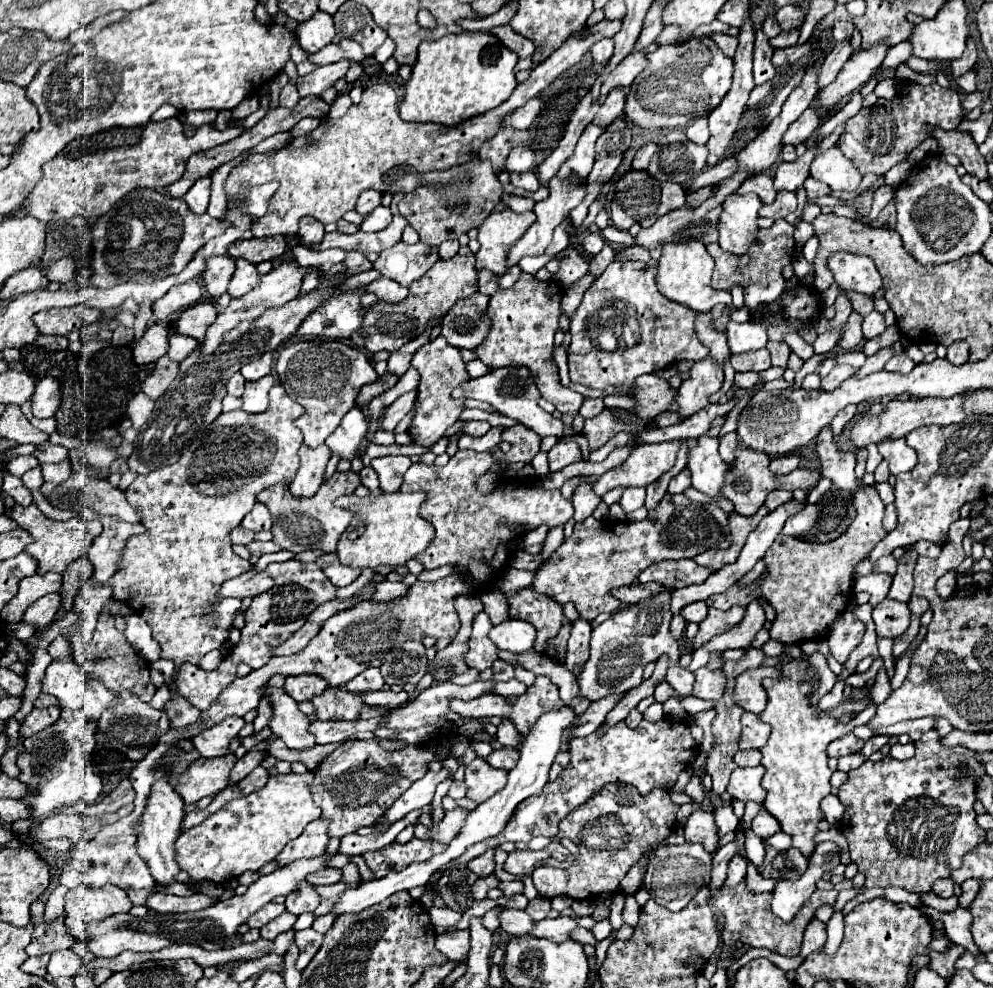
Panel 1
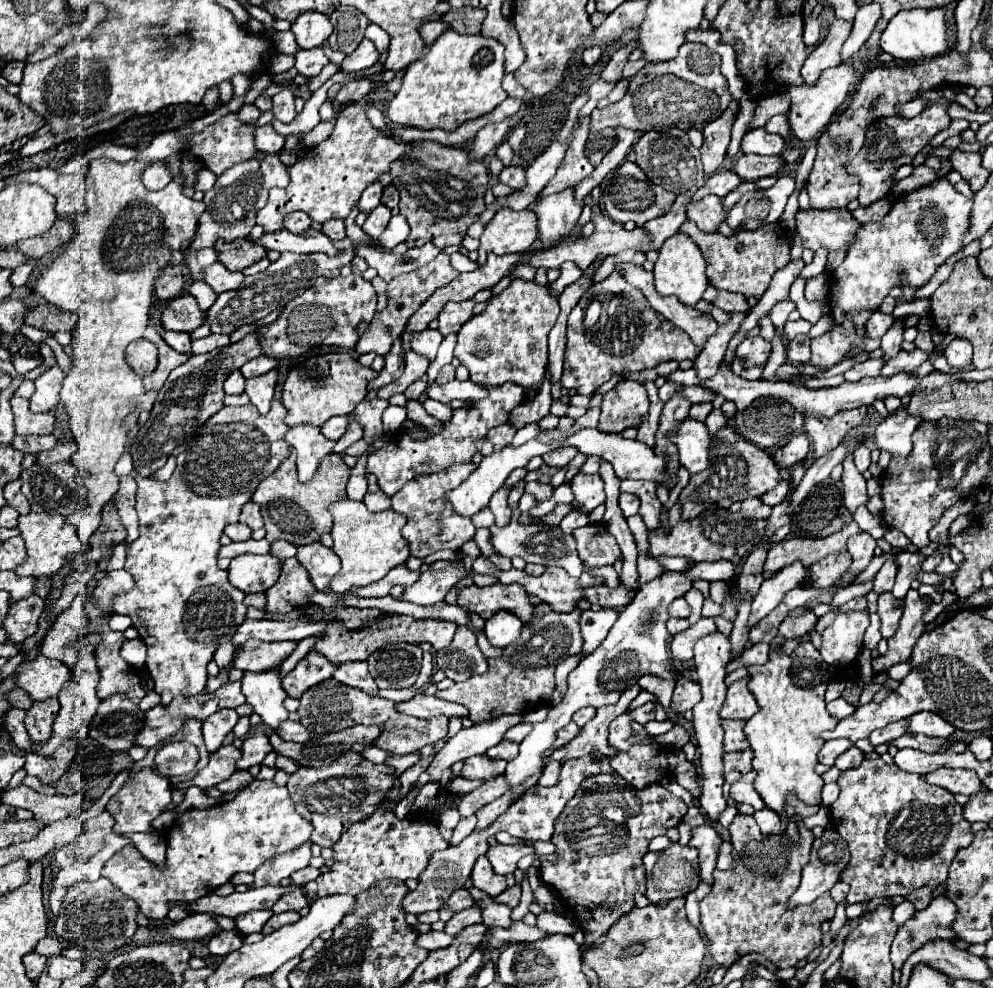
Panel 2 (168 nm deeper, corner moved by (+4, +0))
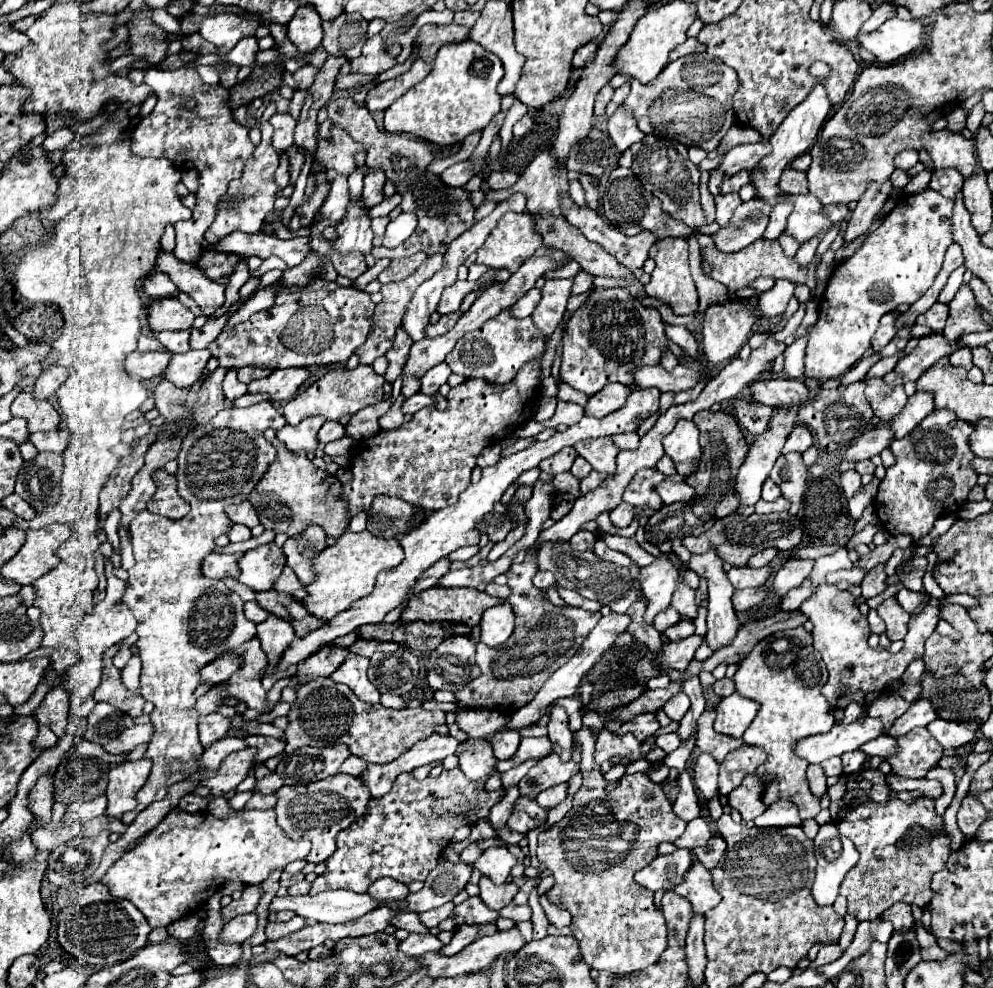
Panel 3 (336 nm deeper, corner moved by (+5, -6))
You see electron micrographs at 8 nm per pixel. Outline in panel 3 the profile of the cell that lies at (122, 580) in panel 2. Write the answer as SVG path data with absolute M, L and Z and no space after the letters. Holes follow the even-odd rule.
M109 559L105 562L109 562L111 570L107 574L105 570L105 577L107 579L107 596L95 606L93 614L89 614L83 622L83 628L81 628L81 638L79 638L79 652L81 652L81 660L69 670L69 682L63 686L65 690L69 690L71 694L81 694L81 696L89 696L95 692L95 688L99 686L99 680L101 680L101 654L121 642L123 638L127 638L129 634L135 632L135 616L131 614L131 610L125 606L125 602L121 600L125 588L127 588L127 582L119 580L113 573L113 564Z

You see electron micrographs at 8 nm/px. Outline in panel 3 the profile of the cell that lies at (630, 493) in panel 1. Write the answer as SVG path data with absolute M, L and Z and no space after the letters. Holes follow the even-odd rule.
M621 502L621 504L609 514L609 518L611 518L611 524L613 524L615 528L627 528L627 526L631 524L631 520L633 520L633 506L629 506L627 502Z

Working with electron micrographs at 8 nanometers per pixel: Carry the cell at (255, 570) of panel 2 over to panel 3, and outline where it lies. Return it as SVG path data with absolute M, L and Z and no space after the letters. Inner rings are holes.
M275 542L263 544L239 558L241 576L237 580L255 592L265 592L273 588L273 582L279 578L283 566L283 550Z

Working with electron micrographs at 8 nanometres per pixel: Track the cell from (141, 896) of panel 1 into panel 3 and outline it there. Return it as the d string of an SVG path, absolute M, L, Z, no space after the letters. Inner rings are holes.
M179 808L171 810L165 820L151 830L143 842L139 842L133 850L129 850L121 860L117 860L107 874L103 876L103 884L115 898L125 898L133 902L143 916L147 918L151 928L169 926L181 916L195 912L201 904L217 890L219 884L229 880L239 880L243 884L263 882L273 870L283 870L293 860L303 860L311 850L311 842L307 840L289 840L283 830L275 822L275 810L239 810L235 816L219 820L209 812L189 814Z

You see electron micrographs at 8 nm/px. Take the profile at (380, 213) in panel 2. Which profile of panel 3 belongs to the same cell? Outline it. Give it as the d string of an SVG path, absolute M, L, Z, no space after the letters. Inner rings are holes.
M389 216L385 218L373 218L371 222L371 228L375 232L375 238L373 238L373 246L381 246L381 240L383 240L383 234L385 234L385 226L389 224Z

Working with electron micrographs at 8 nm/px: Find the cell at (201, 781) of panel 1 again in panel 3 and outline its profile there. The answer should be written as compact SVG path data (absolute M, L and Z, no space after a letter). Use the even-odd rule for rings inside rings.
M253 748L231 752L223 760L217 776L213 776L209 780L203 780L201 784L211 788L213 796L225 796L229 790L233 790L235 786L239 786L247 778L249 770L257 764L255 756L257 756L257 750L253 750Z

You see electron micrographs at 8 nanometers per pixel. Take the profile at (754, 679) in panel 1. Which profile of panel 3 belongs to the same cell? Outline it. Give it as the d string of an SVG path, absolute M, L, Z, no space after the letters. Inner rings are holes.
M731 694L723 698L717 706L717 720L715 720L715 730L725 736L741 738L743 730L753 722L759 706L757 702L743 698L741 694Z

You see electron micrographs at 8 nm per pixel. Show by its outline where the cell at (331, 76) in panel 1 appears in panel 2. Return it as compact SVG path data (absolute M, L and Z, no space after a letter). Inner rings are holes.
M364 38L360 42L360 46L344 58L344 62L340 64L340 72L342 74L356 74L366 68L372 68L376 62L378 62L378 52L376 52L374 44Z

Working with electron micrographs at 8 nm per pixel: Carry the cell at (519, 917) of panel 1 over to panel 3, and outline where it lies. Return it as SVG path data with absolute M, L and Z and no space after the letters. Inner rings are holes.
M469 896L463 904L453 908L451 918L455 920L457 926L461 926L463 922L465 924L485 924L485 922L497 920L499 914L495 910L487 908L479 896Z

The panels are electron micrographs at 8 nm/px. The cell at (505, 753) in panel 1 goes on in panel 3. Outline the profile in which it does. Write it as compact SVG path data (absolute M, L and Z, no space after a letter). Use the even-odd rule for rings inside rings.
M503 730L497 734L497 742L493 742L493 752L495 752L495 758L497 760L509 760L517 746L519 746L519 732L513 732L513 730Z

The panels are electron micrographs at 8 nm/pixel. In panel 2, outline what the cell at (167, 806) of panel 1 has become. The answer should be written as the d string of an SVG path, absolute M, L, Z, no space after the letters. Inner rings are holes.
M144 768L136 774L136 778L130 778L114 798L110 798L106 810L114 816L114 832L154 832L152 822L172 804L172 788L170 780L166 776L160 776L152 768Z

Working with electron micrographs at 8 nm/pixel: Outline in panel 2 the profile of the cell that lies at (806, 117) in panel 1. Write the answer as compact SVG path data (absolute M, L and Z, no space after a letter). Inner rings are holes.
M764 128L750 130L742 140L744 154L780 154L784 150L784 138L780 134L768 134Z

